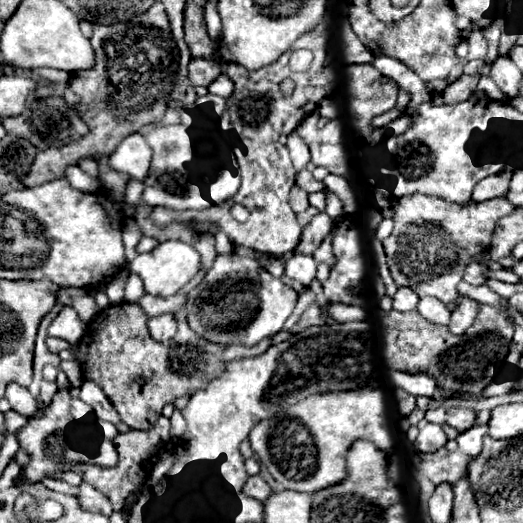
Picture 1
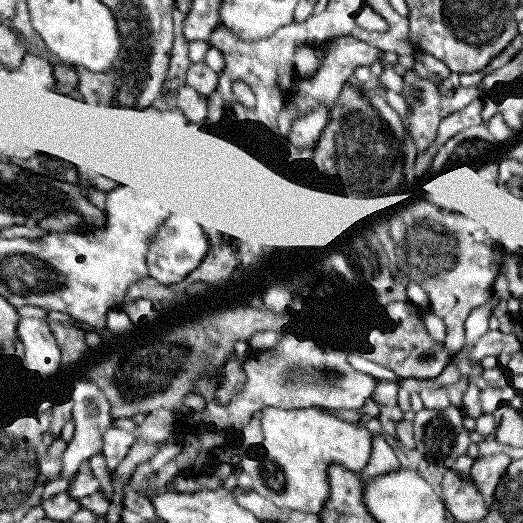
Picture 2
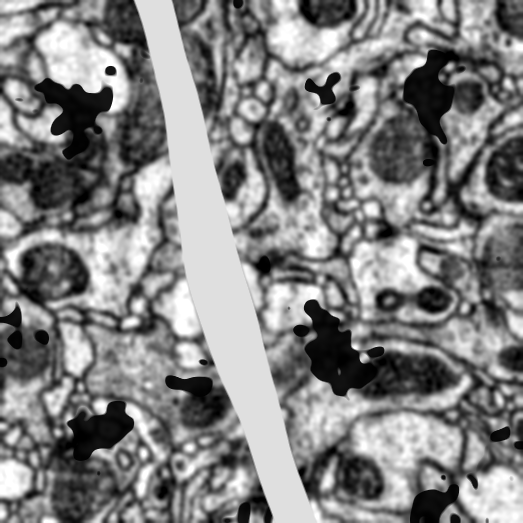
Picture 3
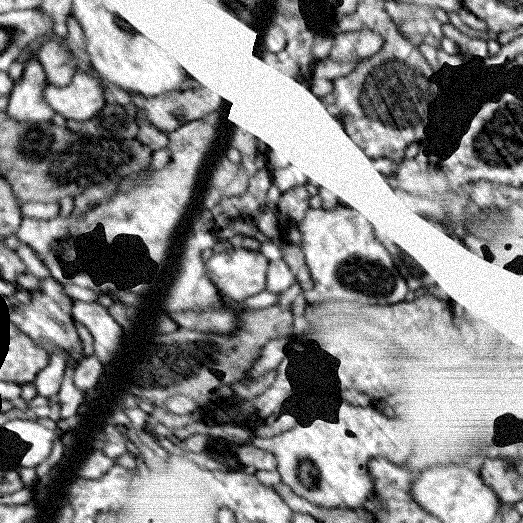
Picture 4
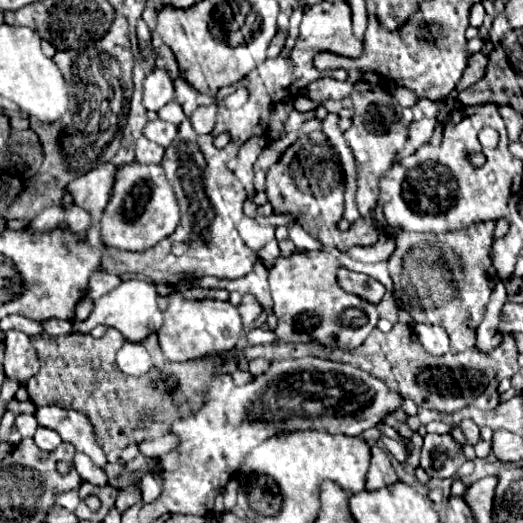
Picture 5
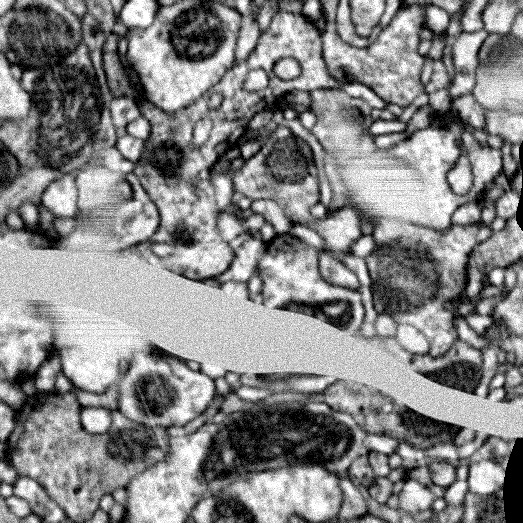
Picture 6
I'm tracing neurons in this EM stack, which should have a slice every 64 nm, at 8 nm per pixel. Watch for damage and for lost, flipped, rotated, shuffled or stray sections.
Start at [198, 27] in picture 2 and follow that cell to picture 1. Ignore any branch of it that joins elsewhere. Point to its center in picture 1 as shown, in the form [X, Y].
[203, 72]

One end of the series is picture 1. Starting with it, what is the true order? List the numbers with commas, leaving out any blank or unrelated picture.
1, 6, 5, 3, 2, 4

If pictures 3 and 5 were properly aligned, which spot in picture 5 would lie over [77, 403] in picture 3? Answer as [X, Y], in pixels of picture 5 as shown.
[14, 412]

